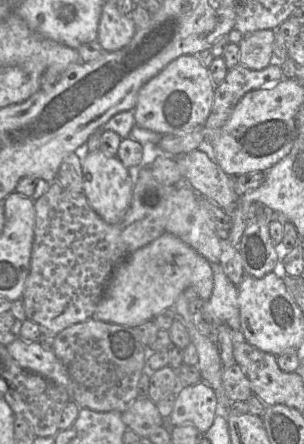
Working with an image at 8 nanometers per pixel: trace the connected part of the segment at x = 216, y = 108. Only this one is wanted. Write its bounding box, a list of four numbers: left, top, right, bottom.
[204,64,282,143]

